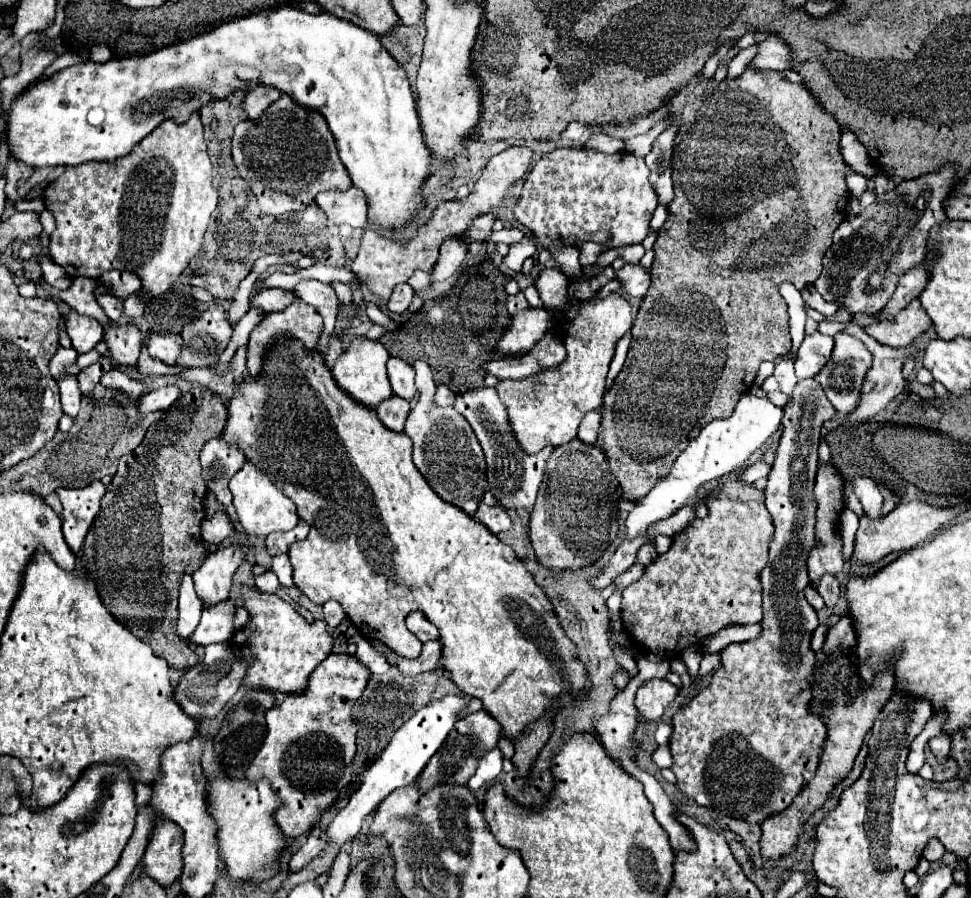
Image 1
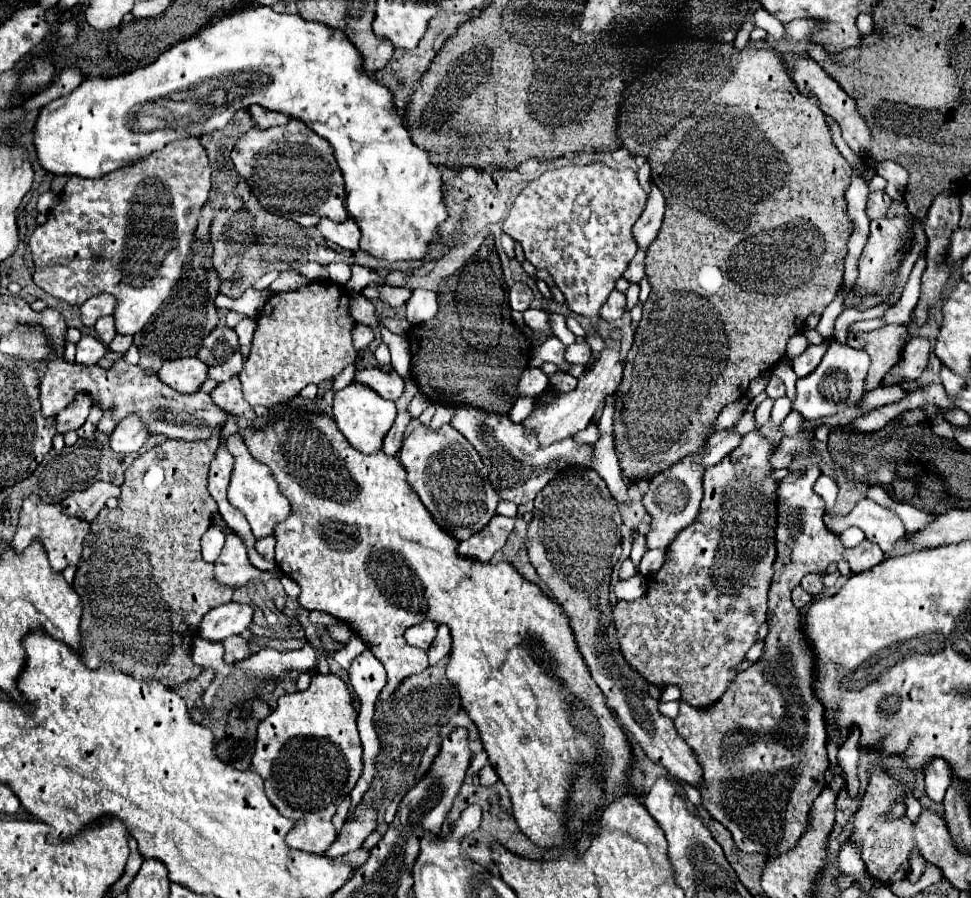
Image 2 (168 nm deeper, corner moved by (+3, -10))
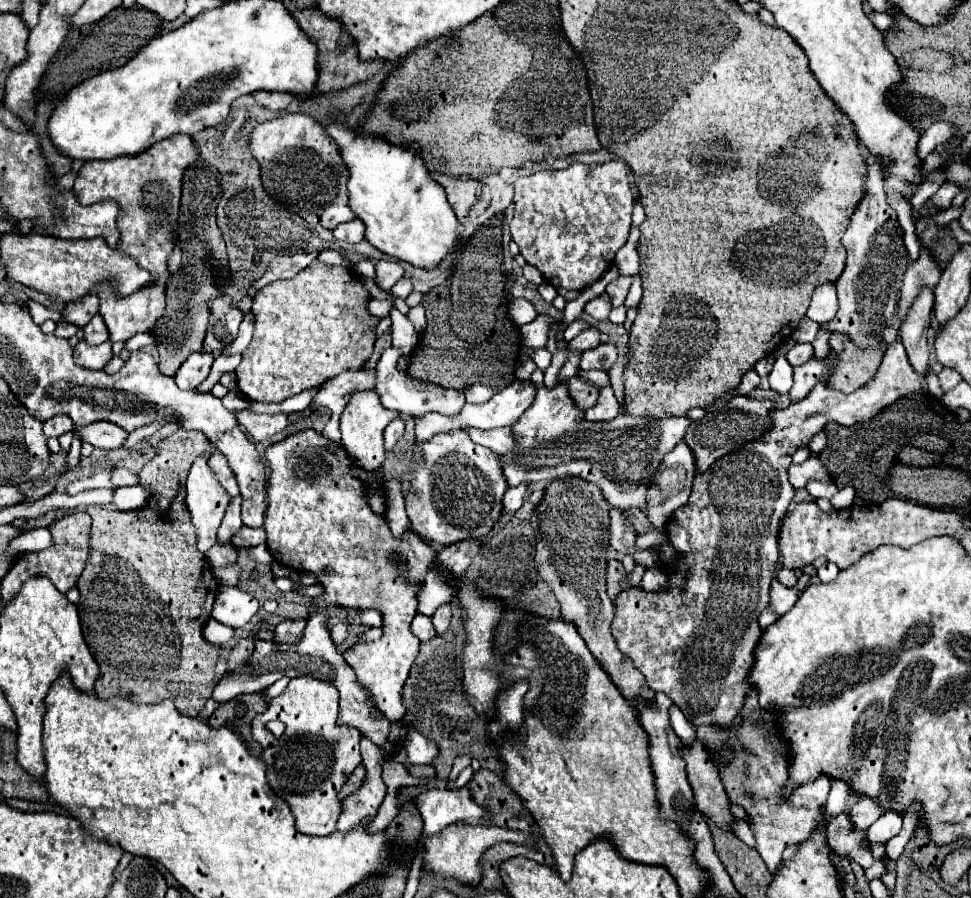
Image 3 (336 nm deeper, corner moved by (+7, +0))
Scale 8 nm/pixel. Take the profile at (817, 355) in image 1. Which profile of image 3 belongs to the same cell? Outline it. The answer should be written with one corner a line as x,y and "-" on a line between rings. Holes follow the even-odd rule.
796,343
796,345
786,353
786,359
788,359
788,363
790,363
792,367
796,367
796,365
804,365
806,361
810,361
812,355
814,355
814,351
812,351
812,345
810,345
810,343

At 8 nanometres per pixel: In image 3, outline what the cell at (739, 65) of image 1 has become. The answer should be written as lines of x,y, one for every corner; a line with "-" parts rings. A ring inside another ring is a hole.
874,13
874,15
872,15
872,23
874,23
880,31
896,29
896,21
892,21
892,17
890,17
888,13

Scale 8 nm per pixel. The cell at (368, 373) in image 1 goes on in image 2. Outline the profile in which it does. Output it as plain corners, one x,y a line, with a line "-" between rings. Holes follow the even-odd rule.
352,381
348,387
334,393
334,421
348,439
348,443
362,453
374,453
382,447
382,439
392,427
394,419
396,419
396,405
376,395
376,391
372,391
364,383

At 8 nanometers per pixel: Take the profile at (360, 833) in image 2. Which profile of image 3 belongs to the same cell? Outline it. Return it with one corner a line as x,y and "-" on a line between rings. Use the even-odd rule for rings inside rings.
366,737
360,741
362,747
362,765
366,769
364,785
342,801
342,815
338,819
338,831
348,831
358,823
368,823
378,813
378,807
384,801
386,785
382,781
382,763
384,757
376,745

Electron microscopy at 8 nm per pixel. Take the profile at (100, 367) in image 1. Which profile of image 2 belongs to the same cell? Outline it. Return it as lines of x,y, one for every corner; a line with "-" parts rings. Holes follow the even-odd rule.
80,391
72,399
72,403
62,413
56,415
56,429
58,429
58,433
64,435
66,431
80,429
84,425
86,417
88,417
88,413
90,413
90,407
92,407
90,395
84,393
84,391

